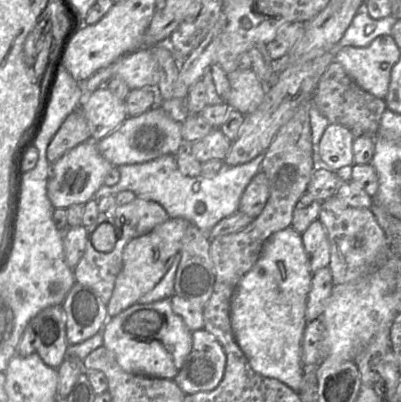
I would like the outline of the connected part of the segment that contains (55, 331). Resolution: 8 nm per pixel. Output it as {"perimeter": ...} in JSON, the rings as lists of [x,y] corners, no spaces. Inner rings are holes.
{"perimeter":[[[55,305],[45,308],[29,321],[18,344],[17,354],[26,357],[36,353],[46,365],[57,369],[66,358],[68,346],[65,311],[62,305]]]}

